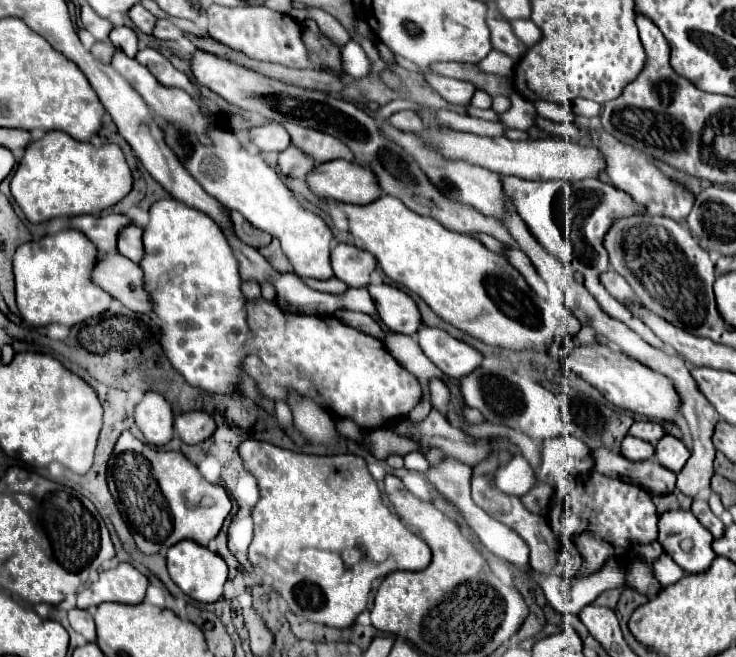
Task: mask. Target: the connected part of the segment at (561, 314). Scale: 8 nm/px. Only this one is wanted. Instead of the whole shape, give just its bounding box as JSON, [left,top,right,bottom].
[336,195,580,351]

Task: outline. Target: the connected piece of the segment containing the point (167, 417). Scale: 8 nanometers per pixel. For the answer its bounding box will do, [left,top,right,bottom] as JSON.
[136,391,172,447]

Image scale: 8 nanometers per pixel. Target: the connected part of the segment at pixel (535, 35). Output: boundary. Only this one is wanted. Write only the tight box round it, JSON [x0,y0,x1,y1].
[512,19,542,47]

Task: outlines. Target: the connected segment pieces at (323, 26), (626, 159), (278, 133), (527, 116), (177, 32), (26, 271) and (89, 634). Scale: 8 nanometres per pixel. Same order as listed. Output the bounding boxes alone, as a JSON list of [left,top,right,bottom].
[[290,7,350,47],[590,131,696,223],[250,121,292,153],[500,91,536,131],[152,19,186,39],[14,229,112,327],[68,609,96,641]]

